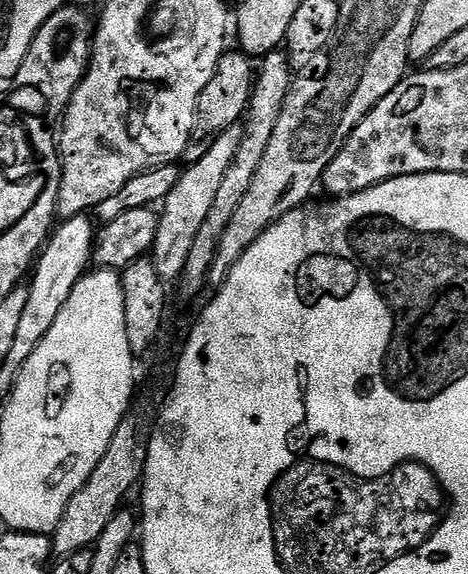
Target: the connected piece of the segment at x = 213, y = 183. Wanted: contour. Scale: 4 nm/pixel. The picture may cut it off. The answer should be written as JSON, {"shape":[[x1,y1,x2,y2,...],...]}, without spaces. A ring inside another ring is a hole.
{"shape":[[240,125,232,126,230,130,215,138,209,151,196,159,190,170,182,169,179,184,175,184,175,188,171,188,171,192,165,197,159,210,157,235,151,251,151,260,162,280,180,279,183,264,187,264,187,256,191,253,191,244,195,244,195,236,211,209,211,200,215,200,215,192,223,180,223,172,227,172,227,164,231,164,231,156,235,156,235,148,239,148,240,139]]}

